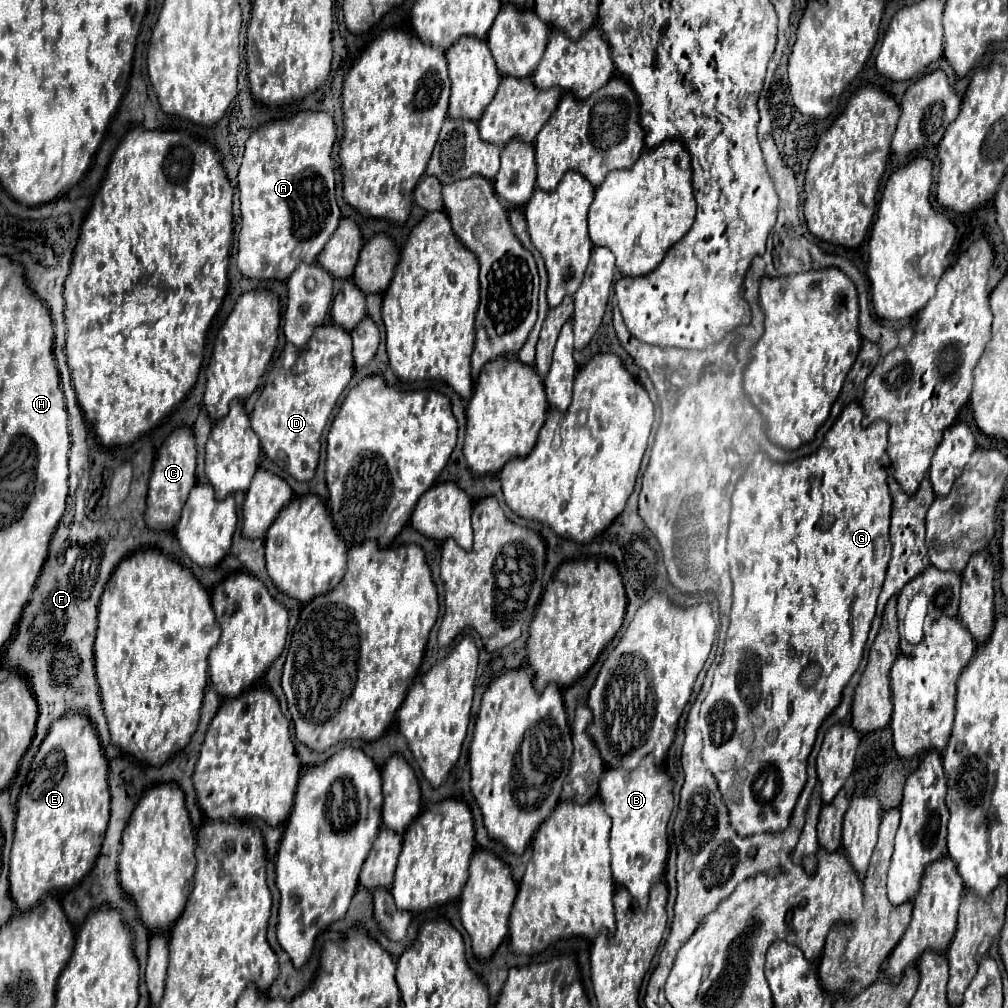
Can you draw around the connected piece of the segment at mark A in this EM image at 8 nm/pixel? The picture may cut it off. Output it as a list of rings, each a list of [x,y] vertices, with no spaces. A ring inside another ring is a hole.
[[[297,112],[285,120],[271,120],[251,132],[239,176],[239,210],[241,210],[241,232],[239,232],[239,260],[237,266],[247,278],[279,278],[287,280],[301,260],[315,262],[331,234],[335,232],[341,212],[335,200],[335,170],[333,170],[333,144],[337,138],[335,120],[329,112]]]

